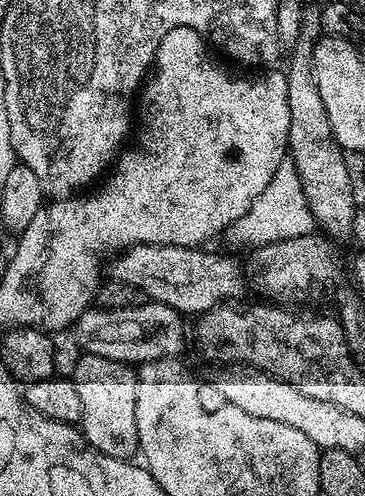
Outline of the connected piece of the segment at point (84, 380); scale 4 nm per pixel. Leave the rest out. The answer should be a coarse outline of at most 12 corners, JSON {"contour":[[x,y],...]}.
{"contour":[[87,353],[70,378],[102,455],[139,452],[136,371]]}

